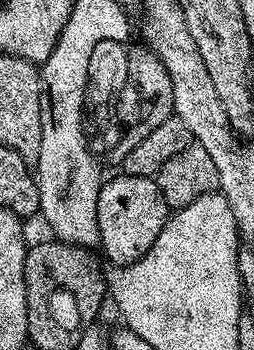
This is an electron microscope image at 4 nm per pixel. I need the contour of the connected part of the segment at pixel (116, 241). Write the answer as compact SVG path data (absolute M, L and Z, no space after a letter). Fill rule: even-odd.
M116 176L110 181L108 178L97 190L97 226L100 248L105 248L104 260L109 260L110 266L120 267L147 255L155 239L159 239L171 210L154 178Z

